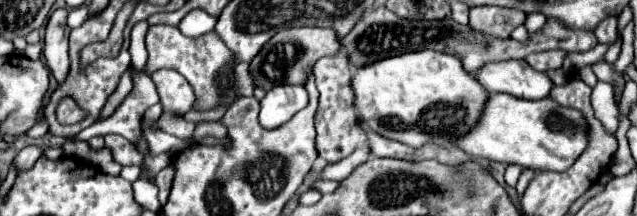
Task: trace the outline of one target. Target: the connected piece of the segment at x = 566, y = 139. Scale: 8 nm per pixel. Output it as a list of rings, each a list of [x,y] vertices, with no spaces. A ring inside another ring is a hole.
[[[490,94],[484,114],[464,138],[456,142],[476,160],[518,164],[534,172],[564,172],[588,146],[588,124],[576,108],[564,108],[554,100],[520,100],[510,94]]]

